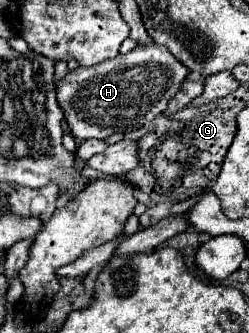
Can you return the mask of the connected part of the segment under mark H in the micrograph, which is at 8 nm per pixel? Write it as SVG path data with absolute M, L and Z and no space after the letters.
M137 45L127 55L69 71L65 79L57 81L57 101L77 139L103 139L113 133L151 127L153 119L165 113L167 103L179 91L187 75L189 69L163 45Z

